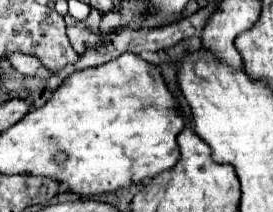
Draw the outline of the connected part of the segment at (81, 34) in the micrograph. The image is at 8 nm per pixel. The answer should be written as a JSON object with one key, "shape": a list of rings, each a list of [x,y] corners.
{"shape":[[[81,22],[73,28],[67,28],[67,36],[69,36],[69,41],[73,44],[73,48],[81,54],[87,46],[95,46],[97,42],[101,42],[101,34],[91,34],[87,32],[85,26],[81,26]]]}

